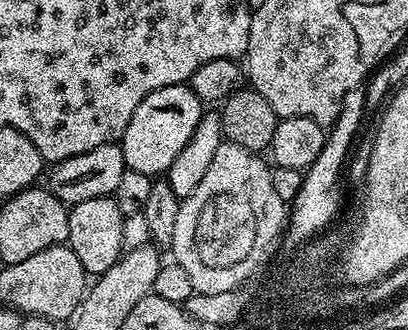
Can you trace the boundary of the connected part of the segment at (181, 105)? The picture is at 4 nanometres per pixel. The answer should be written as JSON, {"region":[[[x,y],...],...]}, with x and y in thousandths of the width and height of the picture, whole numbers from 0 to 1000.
{"region":[[[463,252],[402,261],[363,285],[363,297],[333,321],[324,370],[314,370],[294,427],[311,509],[343,515],[343,527],[370,539],[414,524],[431,491],[431,467],[461,442],[498,348],[500,318],[480,297]]]}

